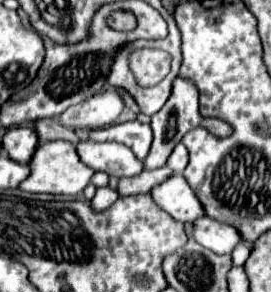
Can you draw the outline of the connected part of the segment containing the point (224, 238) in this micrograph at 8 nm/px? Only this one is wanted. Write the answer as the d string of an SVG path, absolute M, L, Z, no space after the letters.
M206 215L194 221L194 239L214 253L232 253L240 241L238 231L232 225L214 221Z

